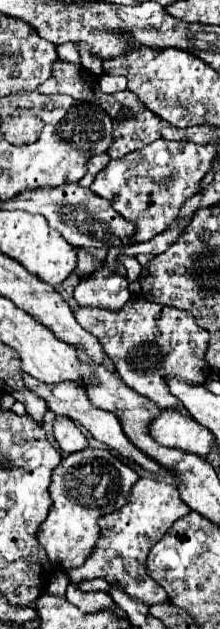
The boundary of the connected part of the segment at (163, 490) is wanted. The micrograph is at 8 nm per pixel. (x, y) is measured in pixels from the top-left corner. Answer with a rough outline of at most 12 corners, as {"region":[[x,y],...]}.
{"region":[[138,478],[74,584],[104,578],[144,604],[168,594],[146,572],[150,548],[190,508],[178,488]]}

